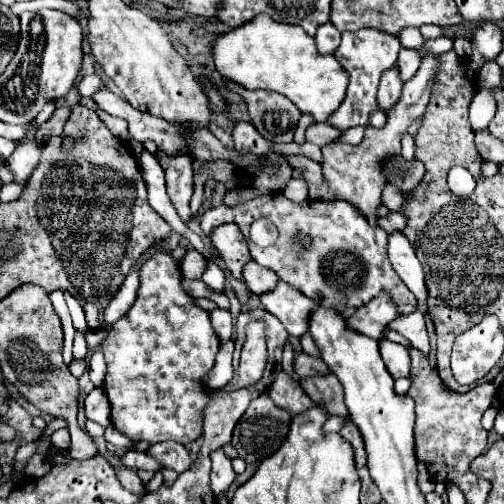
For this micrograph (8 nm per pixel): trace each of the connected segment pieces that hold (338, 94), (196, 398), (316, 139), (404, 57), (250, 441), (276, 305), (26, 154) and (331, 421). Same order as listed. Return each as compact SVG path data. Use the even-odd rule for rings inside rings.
M259 13L249 23L215 35L211 53L217 71L225 79L243 85L245 89L281 93L291 99L299 111L311 113L315 121L325 121L333 109L339 107L349 83L349 75L345 75L345 69L337 59L333 55L323 57L317 51L313 37L293 23L273 21L267 13Z
M159 251L141 267L141 285L137 291L137 301L129 309L125 317L113 323L109 335L105 337L101 351L107 361L107 379L105 379L105 393L111 403L111 423L131 441L147 441L147 443L161 443L161 441L177 441L181 445L189 445L203 435L203 411L207 403L231 391L237 391L235 385L225 385L221 389L209 389L205 385L205 375L211 371L217 349L219 337L215 335L209 313L195 307L193 299L181 289L179 277L181 271L173 263L171 253Z
M311 123L305 131L305 141L323 147L323 145L335 141L339 137L339 133L341 131L335 127L329 127L329 123Z
M401 49L399 59L397 59L397 67L399 67L401 79L409 81L419 69L419 51L417 49Z
M261 393L257 399L251 401L249 409L243 413L243 417L239 419L239 423L235 425L233 447L237 449L239 457L245 459L245 463L259 463L265 457L269 457L273 451L277 451L277 447L281 445L281 441L287 437L289 423L291 423L291 413L287 413L281 407L277 407L269 399L267 393Z
M277 281L277 287L273 291L259 295L259 301L269 313L279 317L289 335L303 337L307 333L307 317L315 307L313 299L289 287L285 281Z
M31 141L31 143L19 145L19 147L13 151L13 155L9 157L9 165L11 165L11 171L15 173L17 183L27 183L29 175L33 173L33 169L35 169L37 163L39 163L41 147L43 147L43 143Z
M330 416L323 426L323 431L325 431L325 433L339 432L343 424L349 421L351 421L350 416L346 418L341 418L338 416Z

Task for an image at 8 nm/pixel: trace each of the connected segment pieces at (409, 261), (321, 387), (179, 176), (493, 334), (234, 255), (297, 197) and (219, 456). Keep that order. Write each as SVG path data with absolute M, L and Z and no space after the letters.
M401 231L389 233L387 253L389 253L389 261L391 261L393 269L405 281L405 285L413 291L413 295L421 303L423 313L427 313L427 303L425 303L427 289L425 289L425 281L423 281L423 269L421 269L421 263L417 259L409 239Z
M335 373L301 379L301 387L313 399L313 403L325 405L329 415L341 415L341 417L347 415L347 407L343 401L343 387L335 377Z
M161 155L161 165L165 169L167 193L171 197L171 203L177 209L181 221L189 223L189 199L193 195L193 157L179 155L175 159L169 159L167 155Z
M485 315L485 319L461 333L455 339L451 353L451 369L457 383L477 383L487 375L491 367L497 365L503 353L503 331L495 315Z
M223 223L211 231L209 239L211 239L211 245L223 257L223 261L225 261L227 269L233 273L233 277L241 279L241 269L251 259L251 255L249 255L247 241L241 235L239 227L235 223Z
M290 179L287 183L287 189L282 194L289 200L299 203L308 199L308 191L306 182L298 179Z
M221 449L213 451L211 459L213 459L211 491L213 491L215 495L221 495L221 493L225 493L225 491L231 487L231 483L233 483L233 481L235 481L235 477L237 477L237 473L233 471L231 459L227 459L227 457L225 457L225 453L223 453Z

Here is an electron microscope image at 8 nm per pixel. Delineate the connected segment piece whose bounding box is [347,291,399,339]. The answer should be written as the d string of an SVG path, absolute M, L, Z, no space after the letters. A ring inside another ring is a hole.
M381 291L375 299L359 307L351 317L347 317L349 327L355 331L361 331L363 335L369 335L373 339L381 337L381 329L389 325L399 315L399 307L393 301L389 291Z

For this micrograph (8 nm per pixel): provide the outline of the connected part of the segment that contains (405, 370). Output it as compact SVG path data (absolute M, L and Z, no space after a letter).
M381 339L379 351L381 351L381 359L387 365L387 371L391 373L391 377L399 379L399 377L409 375L409 351L403 345L393 343L389 339Z

